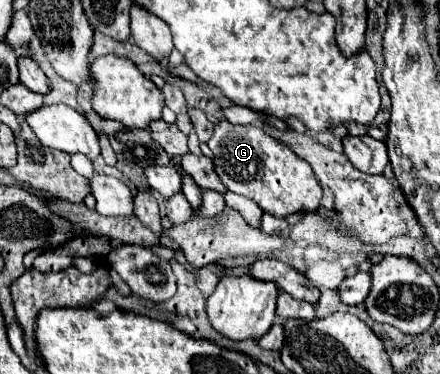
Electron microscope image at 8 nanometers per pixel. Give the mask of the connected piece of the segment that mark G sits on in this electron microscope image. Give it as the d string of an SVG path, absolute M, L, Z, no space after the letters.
M222 119L214 127L214 135L208 141L214 153L214 167L224 185L238 195L256 201L262 211L284 217L298 211L316 211L320 207L322 189L312 167L300 159L288 145L266 135L254 125L232 125Z

